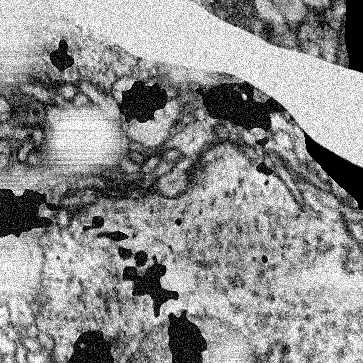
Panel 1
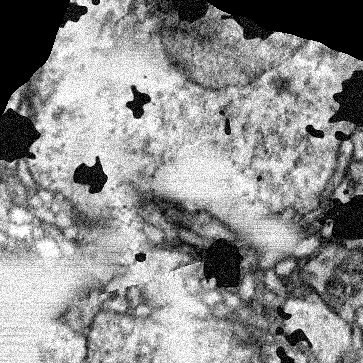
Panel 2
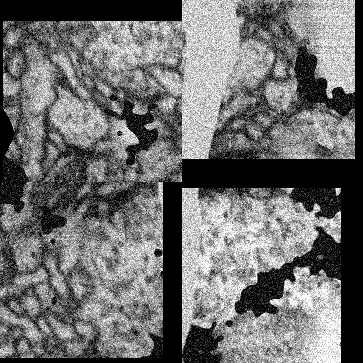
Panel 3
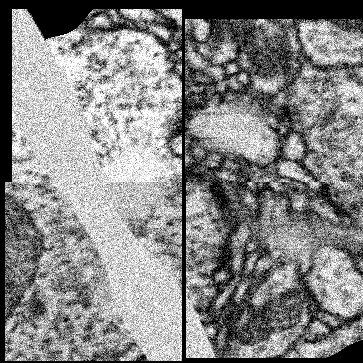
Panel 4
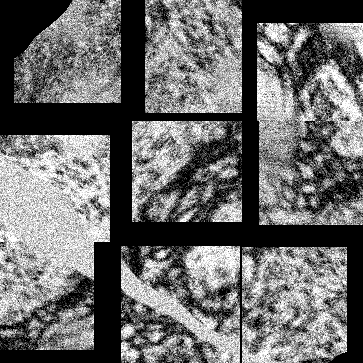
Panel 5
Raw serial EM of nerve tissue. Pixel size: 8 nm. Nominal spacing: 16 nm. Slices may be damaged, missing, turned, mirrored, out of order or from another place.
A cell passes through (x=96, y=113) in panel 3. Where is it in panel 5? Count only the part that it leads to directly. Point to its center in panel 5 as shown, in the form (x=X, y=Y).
(x=359, y=133)

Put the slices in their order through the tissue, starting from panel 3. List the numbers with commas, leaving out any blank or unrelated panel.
3, 4, 1, 5, 2

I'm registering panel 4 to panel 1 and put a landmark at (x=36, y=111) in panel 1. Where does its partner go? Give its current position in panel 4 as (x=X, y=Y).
(x=311, y=221)

